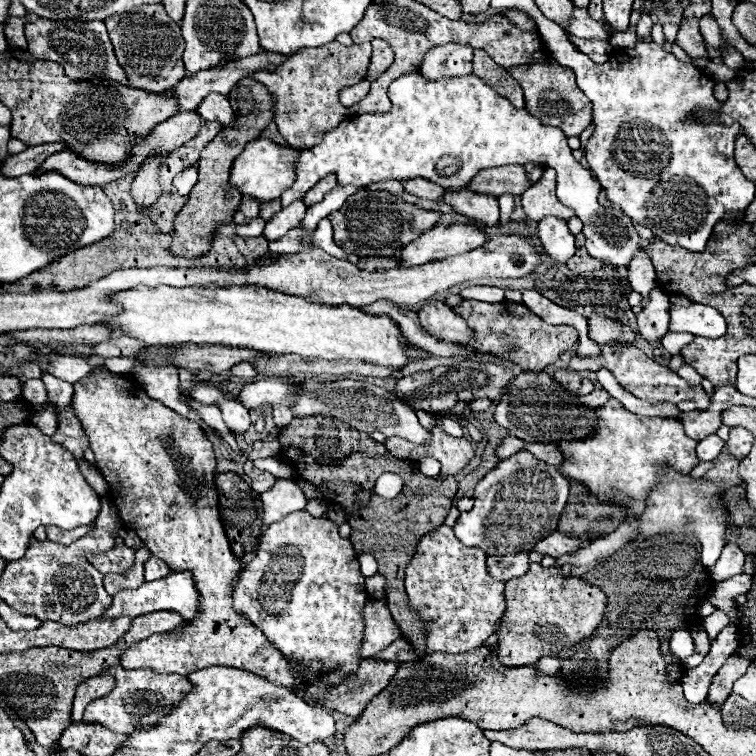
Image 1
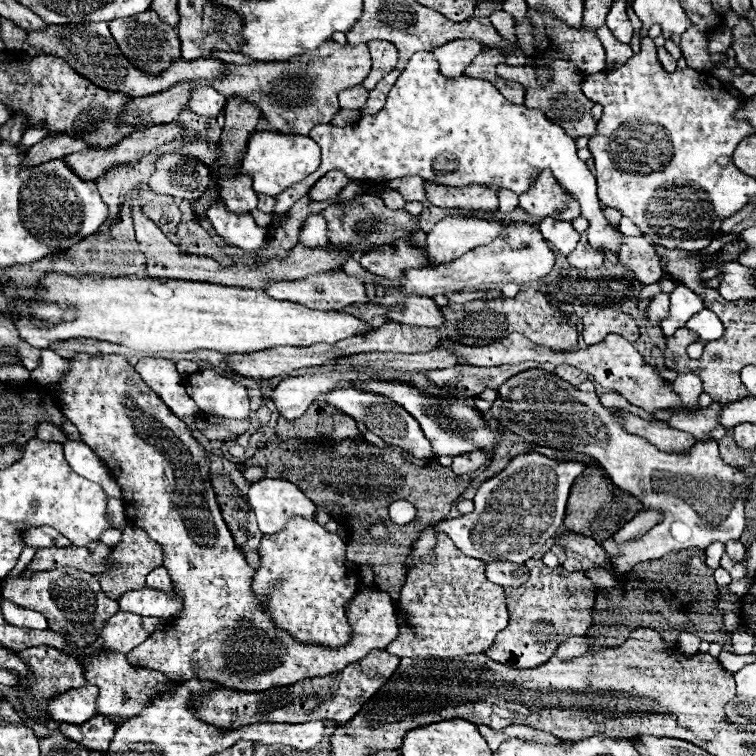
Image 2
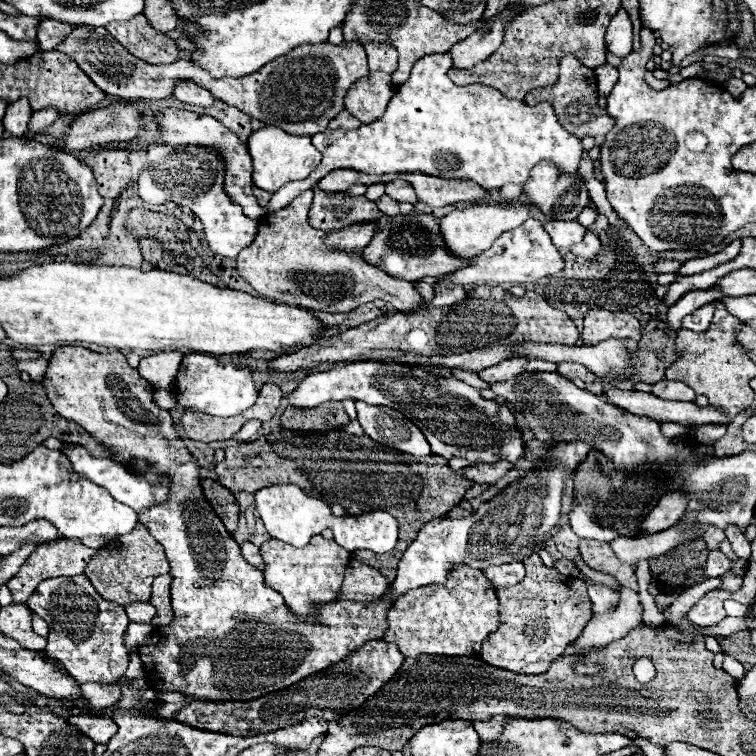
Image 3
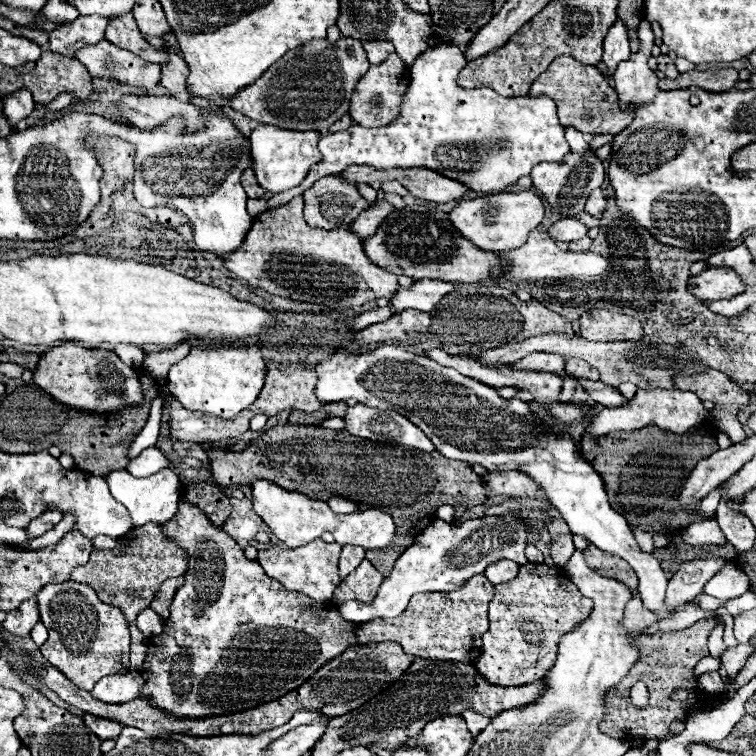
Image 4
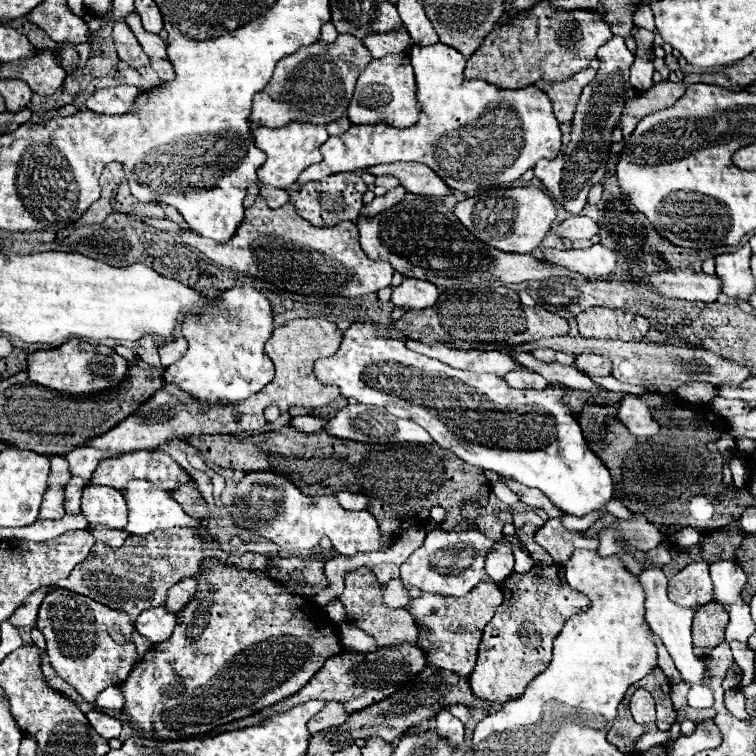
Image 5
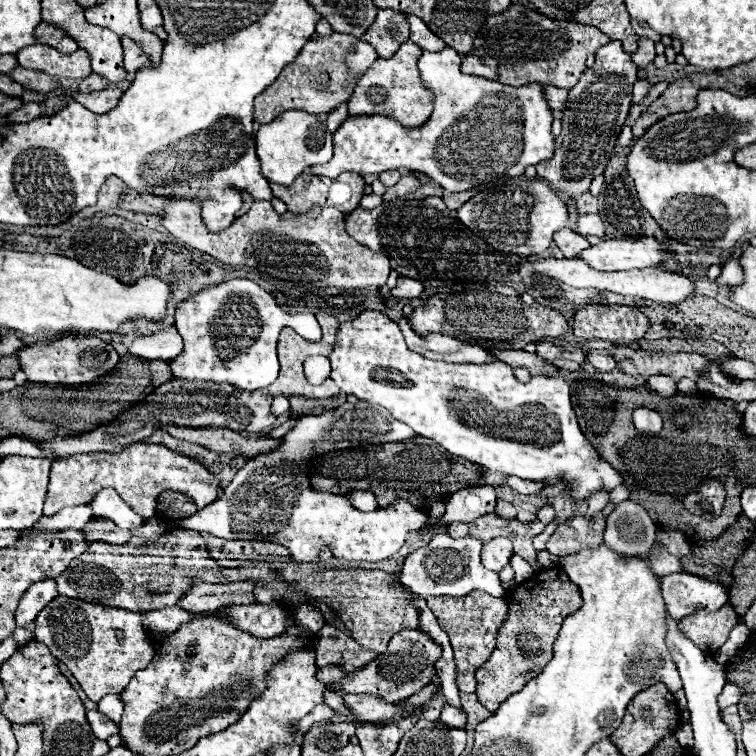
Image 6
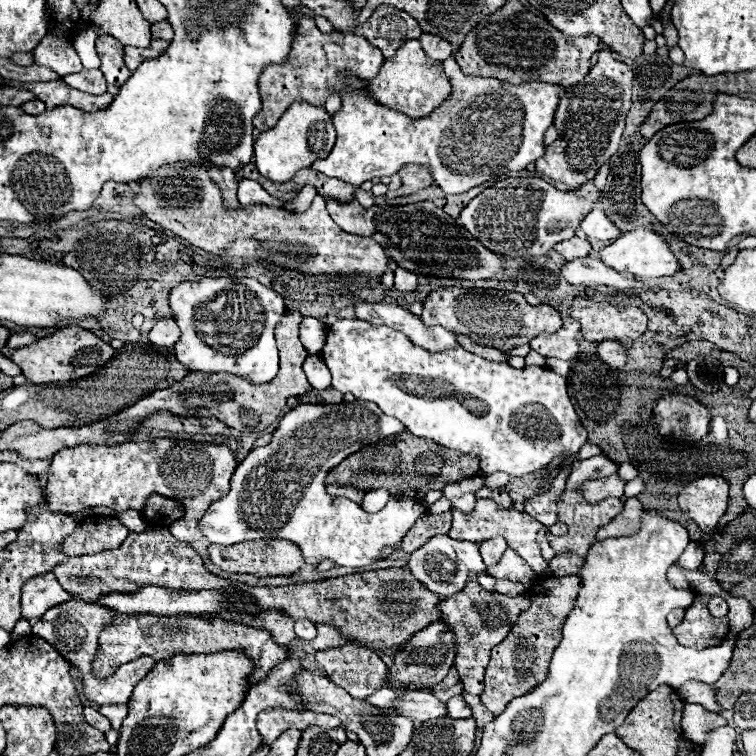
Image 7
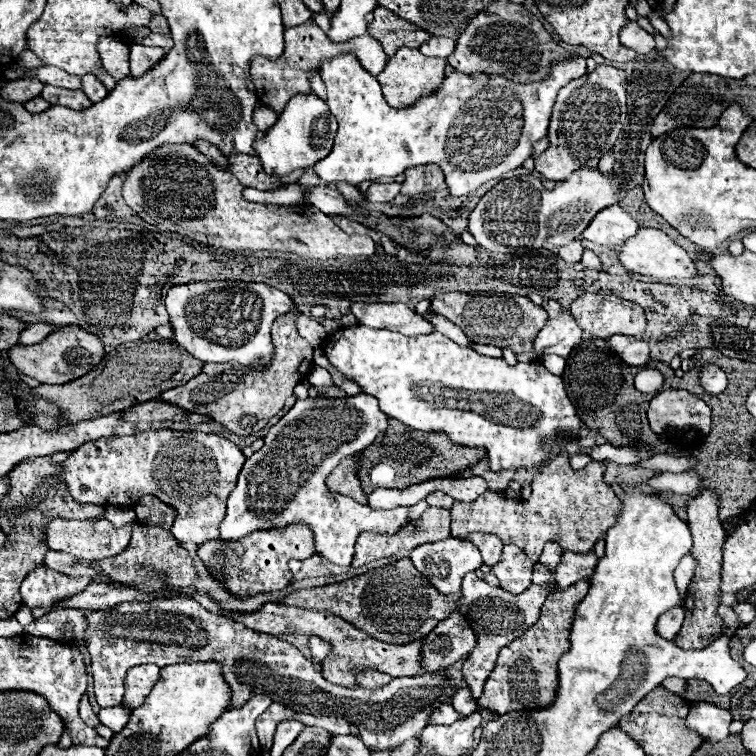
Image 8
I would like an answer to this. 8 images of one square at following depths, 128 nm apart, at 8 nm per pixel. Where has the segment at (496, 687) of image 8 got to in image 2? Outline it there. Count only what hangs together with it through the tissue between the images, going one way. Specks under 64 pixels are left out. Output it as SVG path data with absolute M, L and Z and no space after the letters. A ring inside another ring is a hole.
M526 560L530 578L518 588L506 588L510 612L508 626L498 632L494 644L484 652L496 662L512 668L536 668L552 658L556 648L572 636L586 636L592 626L596 588L584 572L568 572L562 566L548 568L542 560Z

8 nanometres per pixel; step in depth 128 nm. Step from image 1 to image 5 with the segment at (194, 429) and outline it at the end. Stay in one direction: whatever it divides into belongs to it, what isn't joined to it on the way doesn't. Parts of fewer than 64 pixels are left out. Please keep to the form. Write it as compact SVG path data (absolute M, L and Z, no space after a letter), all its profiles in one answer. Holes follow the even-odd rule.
M68 340L54 350L28 354L28 378L58 392L98 394L128 380L128 362L108 346L90 346L80 340ZM210 538L204 546L204 572L194 576L194 598L176 612L172 636L162 644L154 644L122 682L122 692L126 696L124 712L130 712L130 718L134 720L130 726L138 730L138 736L142 738L182 740L204 734L218 724L252 716L298 692L330 656L336 656L342 650L334 622L318 604L300 594L286 592L260 570L250 572L222 564L216 558L216 552L220 552L220 542L216 538Z

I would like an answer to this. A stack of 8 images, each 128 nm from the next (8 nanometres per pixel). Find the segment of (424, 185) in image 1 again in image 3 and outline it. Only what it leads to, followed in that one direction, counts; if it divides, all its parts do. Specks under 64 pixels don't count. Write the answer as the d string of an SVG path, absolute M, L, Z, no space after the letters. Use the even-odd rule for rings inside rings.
M394 180L394 182L388 182L386 184L386 194L398 202L410 202L410 204L416 204L418 202L418 196L412 188L412 184L408 184L406 180Z

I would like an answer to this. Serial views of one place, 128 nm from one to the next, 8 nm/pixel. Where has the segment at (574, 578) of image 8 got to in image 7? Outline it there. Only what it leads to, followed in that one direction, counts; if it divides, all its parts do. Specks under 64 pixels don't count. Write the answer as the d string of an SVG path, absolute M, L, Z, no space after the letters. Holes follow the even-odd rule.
M560 554L560 556L554 556L550 560L550 570L554 576L570 576L570 574L578 574L580 564L582 564L580 556Z

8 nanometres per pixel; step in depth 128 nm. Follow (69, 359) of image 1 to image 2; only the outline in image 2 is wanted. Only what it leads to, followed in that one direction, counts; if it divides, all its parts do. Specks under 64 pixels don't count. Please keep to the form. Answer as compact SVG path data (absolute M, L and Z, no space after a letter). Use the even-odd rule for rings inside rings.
M42 350L40 366L32 370L32 382L38 382L38 384L58 382L58 380L64 378L68 366L70 366L70 360L68 358L60 358L52 350Z

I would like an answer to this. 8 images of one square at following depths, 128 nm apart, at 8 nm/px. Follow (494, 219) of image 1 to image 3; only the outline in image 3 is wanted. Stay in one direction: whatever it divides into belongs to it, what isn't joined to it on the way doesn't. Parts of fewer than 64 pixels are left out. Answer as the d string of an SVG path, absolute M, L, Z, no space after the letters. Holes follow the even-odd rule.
M420 172L402 174L398 178L408 180L414 186L418 198L432 208L458 202L478 202L490 196L488 190L468 180L438 180L436 176L426 176Z

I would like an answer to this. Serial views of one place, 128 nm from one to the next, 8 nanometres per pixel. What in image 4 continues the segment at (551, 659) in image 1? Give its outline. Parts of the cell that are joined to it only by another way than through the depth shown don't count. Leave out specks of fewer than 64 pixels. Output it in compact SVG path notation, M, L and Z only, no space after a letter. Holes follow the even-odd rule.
M710 558L710 560L692 560L681 564L678 572L670 578L666 588L664 606L680 606L684 602L694 600L704 584L716 576L730 560L726 558ZM638 596L630 598L630 602L626 604L624 608L624 618L622 618L622 628L628 632L628 634L638 634L638 632L644 632L650 624L656 622L656 614L646 610L642 606L642 600Z

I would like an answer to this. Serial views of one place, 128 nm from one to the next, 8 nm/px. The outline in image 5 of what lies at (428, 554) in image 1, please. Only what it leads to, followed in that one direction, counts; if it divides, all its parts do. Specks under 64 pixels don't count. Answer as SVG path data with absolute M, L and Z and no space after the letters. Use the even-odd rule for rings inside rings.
M480 582L466 596L460 598L422 592L406 606L406 610L414 616L418 628L424 628L428 640L434 644L430 650L424 650L426 660L430 664L436 664L438 668L450 668L460 676L470 676L470 672L476 666L476 656L484 626L492 620L498 604L502 604L500 588L492 582ZM340 624L340 638L342 638L346 648L358 650L358 652L374 652L374 650L378 650L378 644L376 644L374 636L366 634L364 630L360 630L354 624Z

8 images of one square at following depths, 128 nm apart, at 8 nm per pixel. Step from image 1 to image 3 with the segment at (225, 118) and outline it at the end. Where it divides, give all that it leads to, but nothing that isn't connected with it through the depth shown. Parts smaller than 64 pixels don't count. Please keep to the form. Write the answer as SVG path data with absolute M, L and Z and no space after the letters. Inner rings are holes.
M190 80L178 84L178 88L174 88L174 98L184 102L184 104L192 104L192 106L202 106L202 108L210 108L216 98L202 86L198 84L190 84Z

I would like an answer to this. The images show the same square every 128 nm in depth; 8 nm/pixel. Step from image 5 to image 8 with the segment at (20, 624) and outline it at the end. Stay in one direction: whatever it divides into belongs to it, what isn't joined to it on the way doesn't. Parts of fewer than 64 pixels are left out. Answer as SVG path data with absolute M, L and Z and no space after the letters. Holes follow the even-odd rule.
M42 566L34 572L32 572L32 576L28 576L22 582L22 588L20 588L22 600L28 608L52 608L54 604L82 592L90 582L110 584L110 580L102 580L100 576L96 576L94 580L62 576L60 572L50 572L50 568L46 568L46 566Z

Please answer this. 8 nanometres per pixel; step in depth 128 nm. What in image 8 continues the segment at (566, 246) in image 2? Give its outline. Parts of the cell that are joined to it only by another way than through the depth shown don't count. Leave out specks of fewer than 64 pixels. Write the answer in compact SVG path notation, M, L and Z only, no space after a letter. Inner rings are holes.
M618 205L608 206L600 210L582 236L594 244L618 248L634 236L639 229L639 224Z

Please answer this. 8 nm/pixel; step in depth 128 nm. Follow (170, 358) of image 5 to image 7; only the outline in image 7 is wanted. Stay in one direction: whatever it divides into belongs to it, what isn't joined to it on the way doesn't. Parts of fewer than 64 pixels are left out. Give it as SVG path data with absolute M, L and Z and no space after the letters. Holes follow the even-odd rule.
M168 318L168 320L160 320L152 330L150 330L150 336L148 336L148 344L154 346L154 348L166 348L166 350L172 350L174 344L178 342L180 338L180 328L178 324Z

